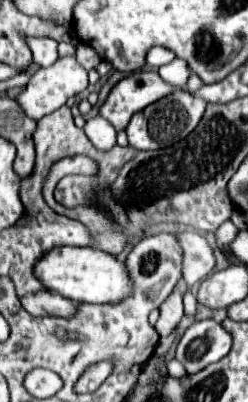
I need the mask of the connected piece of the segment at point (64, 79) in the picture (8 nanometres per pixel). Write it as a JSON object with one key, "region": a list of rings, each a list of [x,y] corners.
{"region":[[[66,56],[66,58],[56,60],[52,66],[38,70],[38,74],[32,76],[28,86],[16,96],[16,102],[20,104],[20,108],[24,110],[26,116],[30,116],[32,120],[40,120],[40,118],[48,116],[50,112],[58,110],[60,106],[64,106],[70,96],[76,96],[86,88],[88,88],[86,70],[76,62],[74,56]]]}

